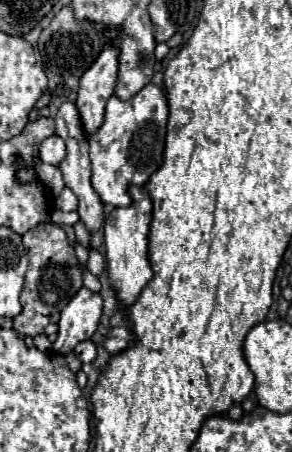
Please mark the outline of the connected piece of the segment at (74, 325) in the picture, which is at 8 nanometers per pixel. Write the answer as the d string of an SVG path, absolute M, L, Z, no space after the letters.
M82 288L62 310L58 322L58 340L52 344L54 352L70 354L78 342L90 340L102 316L102 298L96 292Z

